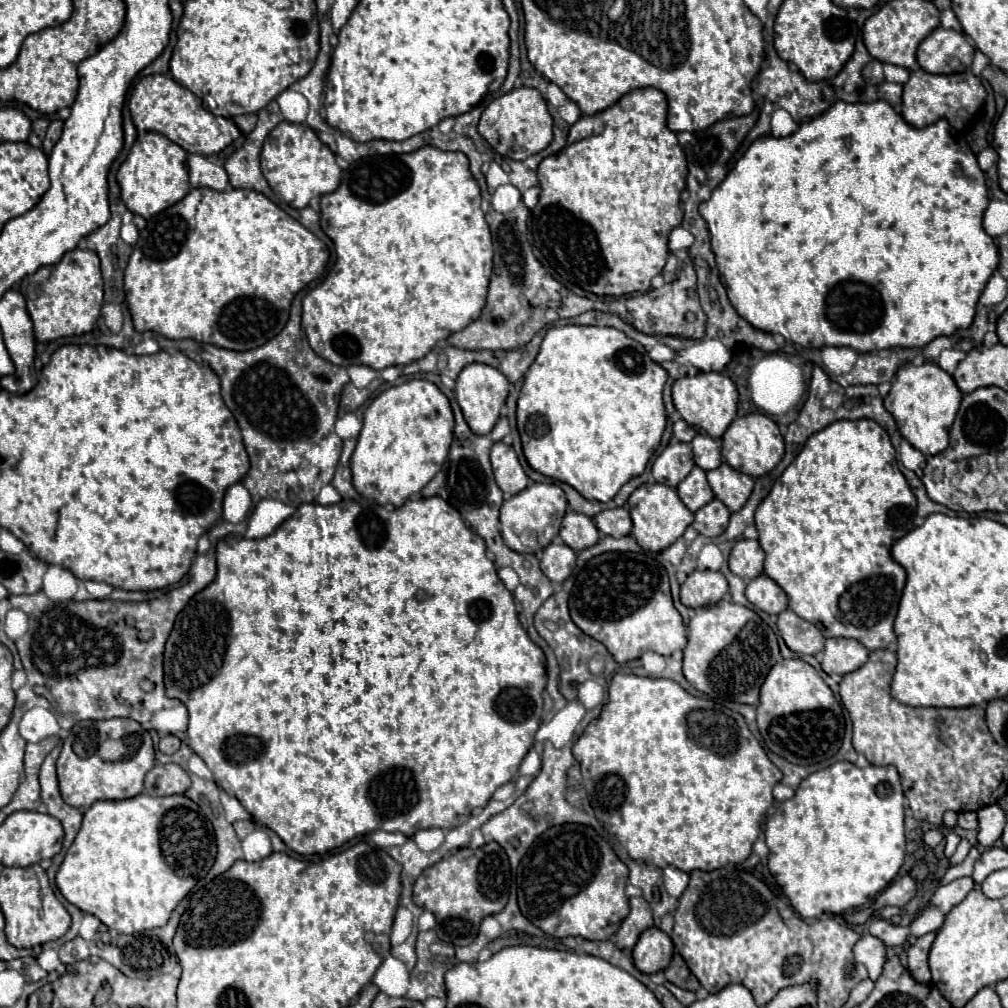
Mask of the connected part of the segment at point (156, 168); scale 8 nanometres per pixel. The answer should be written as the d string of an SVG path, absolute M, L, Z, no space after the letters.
M143 132L137 136L129 156L117 172L117 182L121 186L121 200L125 206L143 218L151 218L179 202L191 188L187 174L187 152L171 142L167 136L157 132Z

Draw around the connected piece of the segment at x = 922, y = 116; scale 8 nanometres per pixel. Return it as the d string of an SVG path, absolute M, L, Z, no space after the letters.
M915 68L911 70L909 80L903 84L903 104L901 104L903 112L901 114L915 128L923 128L937 122L939 118L945 118L949 120L953 128L961 130L971 120L971 116L983 106L985 96L987 94L981 80L971 70L941 76L941 74L929 74L921 68Z

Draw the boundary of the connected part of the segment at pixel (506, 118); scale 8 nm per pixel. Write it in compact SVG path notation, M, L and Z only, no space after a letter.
M513 88L511 92L495 98L481 114L479 134L489 142L489 146L511 160L525 160L549 146L553 138L553 118L547 112L547 102L535 88Z

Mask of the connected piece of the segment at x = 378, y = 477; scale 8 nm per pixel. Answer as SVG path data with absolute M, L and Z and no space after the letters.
M409 380L381 392L365 410L363 428L351 456L355 490L381 506L403 506L443 466L453 440L453 424L447 396L429 380Z

